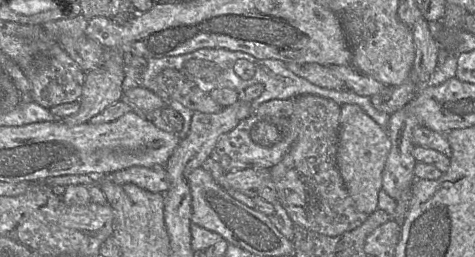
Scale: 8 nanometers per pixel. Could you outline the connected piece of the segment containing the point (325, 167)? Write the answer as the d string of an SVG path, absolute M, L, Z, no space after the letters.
M303 94L291 99L293 114L289 117L297 130L297 138L282 160L270 168L271 180L278 200L291 220L308 230L336 237L360 227L369 215L357 210L337 166L341 106L329 98Z

